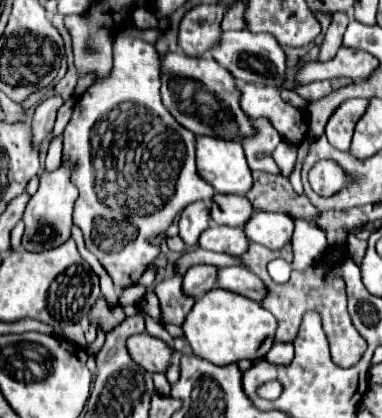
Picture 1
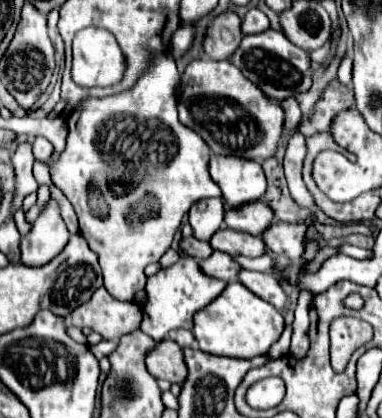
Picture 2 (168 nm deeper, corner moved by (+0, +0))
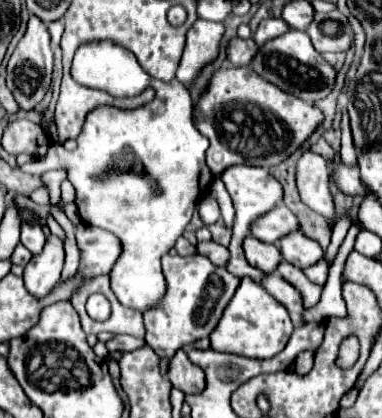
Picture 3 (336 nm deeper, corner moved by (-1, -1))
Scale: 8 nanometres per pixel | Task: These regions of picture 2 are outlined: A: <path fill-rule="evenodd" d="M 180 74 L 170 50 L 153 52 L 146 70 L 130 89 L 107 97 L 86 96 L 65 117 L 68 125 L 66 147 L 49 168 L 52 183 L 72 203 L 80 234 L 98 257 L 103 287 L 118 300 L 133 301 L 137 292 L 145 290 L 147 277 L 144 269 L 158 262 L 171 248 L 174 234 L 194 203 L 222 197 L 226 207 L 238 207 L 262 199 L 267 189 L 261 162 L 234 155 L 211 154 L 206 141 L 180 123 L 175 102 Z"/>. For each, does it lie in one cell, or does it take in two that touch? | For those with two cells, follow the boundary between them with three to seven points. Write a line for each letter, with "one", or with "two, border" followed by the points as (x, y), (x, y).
A: two, border (211, 154), (206, 163), (206, 169), (211, 180), (218, 187), (221, 196)

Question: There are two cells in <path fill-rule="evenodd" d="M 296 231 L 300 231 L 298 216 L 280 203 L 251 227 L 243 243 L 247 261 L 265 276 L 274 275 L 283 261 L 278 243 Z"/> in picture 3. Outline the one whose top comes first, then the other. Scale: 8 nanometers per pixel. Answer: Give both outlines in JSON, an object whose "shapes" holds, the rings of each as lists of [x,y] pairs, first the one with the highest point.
{"shapes":[[[[282,203],[270,210],[262,219],[257,219],[250,229],[250,235],[261,242],[278,245],[290,233],[300,231],[298,216]]],[[[253,235],[246,236],[243,243],[244,254],[249,264],[266,275],[274,275],[278,271],[283,256],[278,245],[261,242]]]]}

